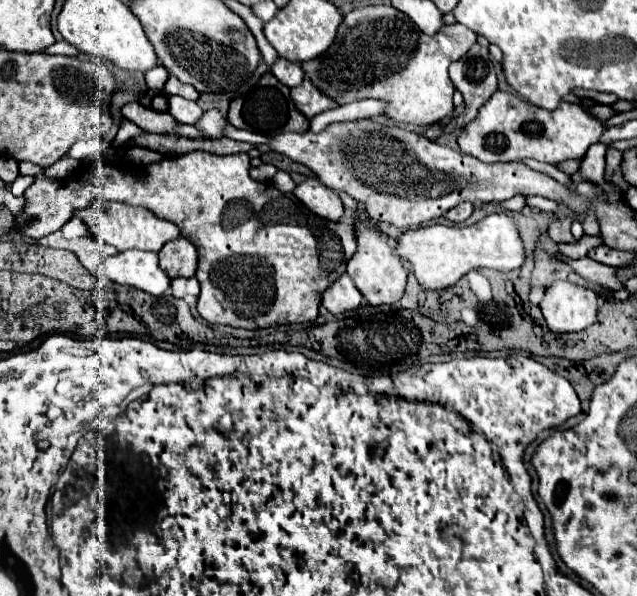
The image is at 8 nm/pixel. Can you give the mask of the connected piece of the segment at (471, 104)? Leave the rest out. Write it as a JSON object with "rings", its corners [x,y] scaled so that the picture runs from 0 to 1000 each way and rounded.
{"rings":[[[749,72],[736,82],[736,92],[708,106],[705,126],[711,143],[717,146],[717,153],[724,153],[730,166],[730,186],[699,213],[700,223],[716,225],[739,200],[746,200],[752,180],[761,176],[768,163],[780,153],[780,122],[765,79],[755,79]]]}

